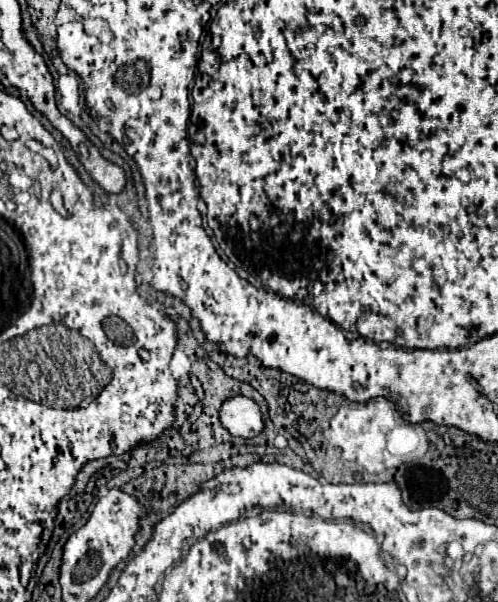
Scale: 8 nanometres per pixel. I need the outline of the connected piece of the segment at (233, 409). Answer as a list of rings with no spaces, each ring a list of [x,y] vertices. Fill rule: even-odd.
[[[237,395],[221,405],[221,423],[235,437],[257,437],[265,423],[259,405],[253,399]]]

